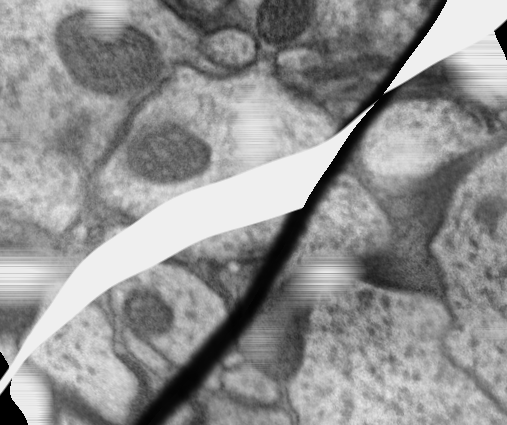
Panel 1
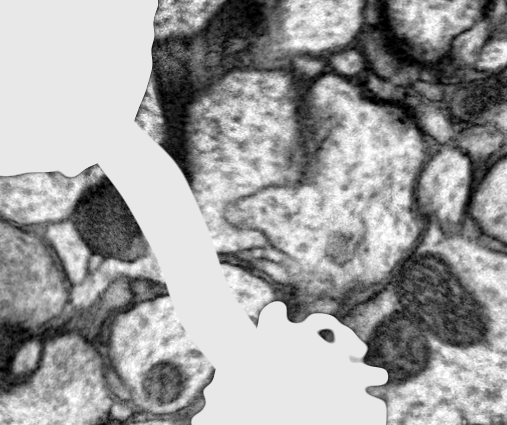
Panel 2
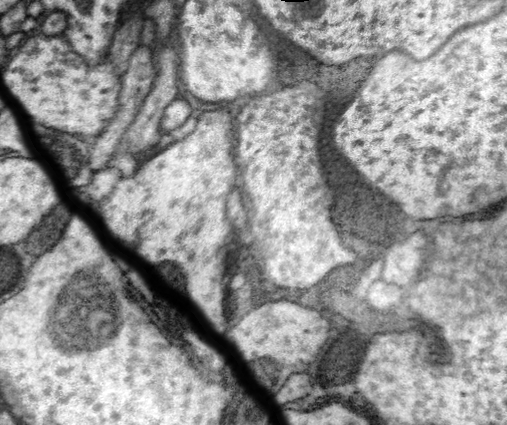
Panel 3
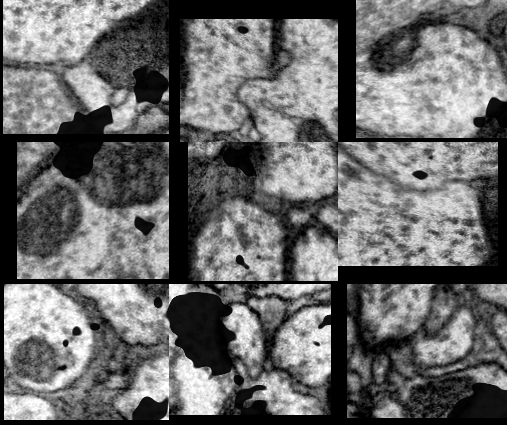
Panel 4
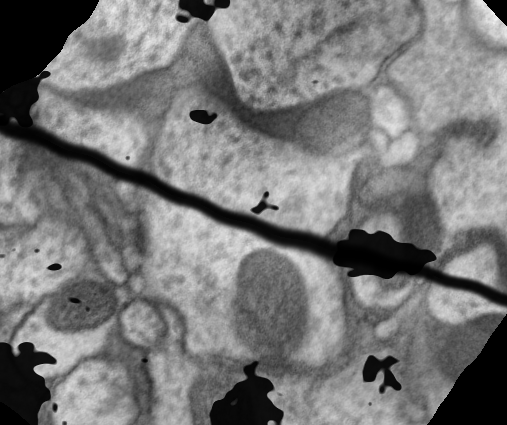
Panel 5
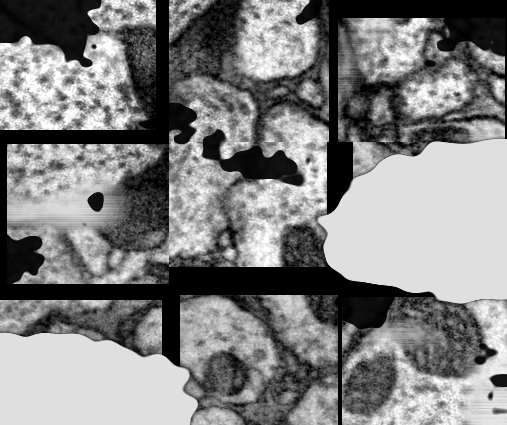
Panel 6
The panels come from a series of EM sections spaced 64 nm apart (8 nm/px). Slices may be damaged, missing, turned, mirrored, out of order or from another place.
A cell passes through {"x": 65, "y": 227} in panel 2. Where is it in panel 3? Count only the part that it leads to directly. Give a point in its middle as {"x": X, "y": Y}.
{"x": 401, "y": 264}

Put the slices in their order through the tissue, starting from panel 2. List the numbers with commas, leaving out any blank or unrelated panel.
2, 4, 6, 1, 5, 3

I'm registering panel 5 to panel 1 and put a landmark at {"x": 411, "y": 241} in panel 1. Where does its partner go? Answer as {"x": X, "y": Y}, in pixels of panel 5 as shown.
{"x": 174, "y": 79}

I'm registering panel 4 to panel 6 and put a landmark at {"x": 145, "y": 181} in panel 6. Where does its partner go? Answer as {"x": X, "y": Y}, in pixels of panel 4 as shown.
{"x": 143, "y": 23}

